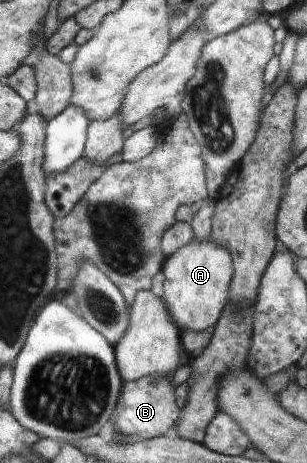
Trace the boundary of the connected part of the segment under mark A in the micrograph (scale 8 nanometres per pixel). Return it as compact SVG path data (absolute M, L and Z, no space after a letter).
M192 239L180 247L164 263L164 293L162 301L167 305L172 321L180 325L182 332L206 332L214 328L223 317L230 303L231 281L234 279L234 259L228 249L220 249L212 241Z

